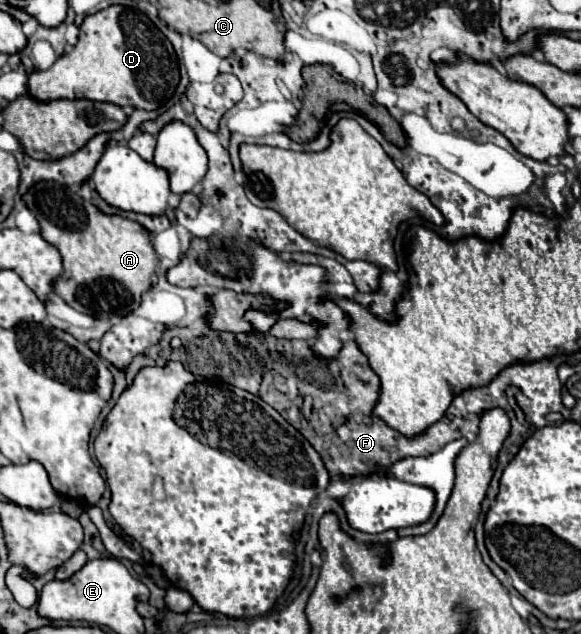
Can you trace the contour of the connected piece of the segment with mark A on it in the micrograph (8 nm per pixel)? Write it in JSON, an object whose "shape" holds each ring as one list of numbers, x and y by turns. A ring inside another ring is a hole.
{"shape":[[40,181,22,195,26,207,40,223,40,235,52,243,64,261,64,271,54,279,52,289,72,309,110,319,138,309,140,295,150,287,150,275,158,265,158,255,148,239,148,231,122,215,106,215,90,201,72,193,56,181]]}

